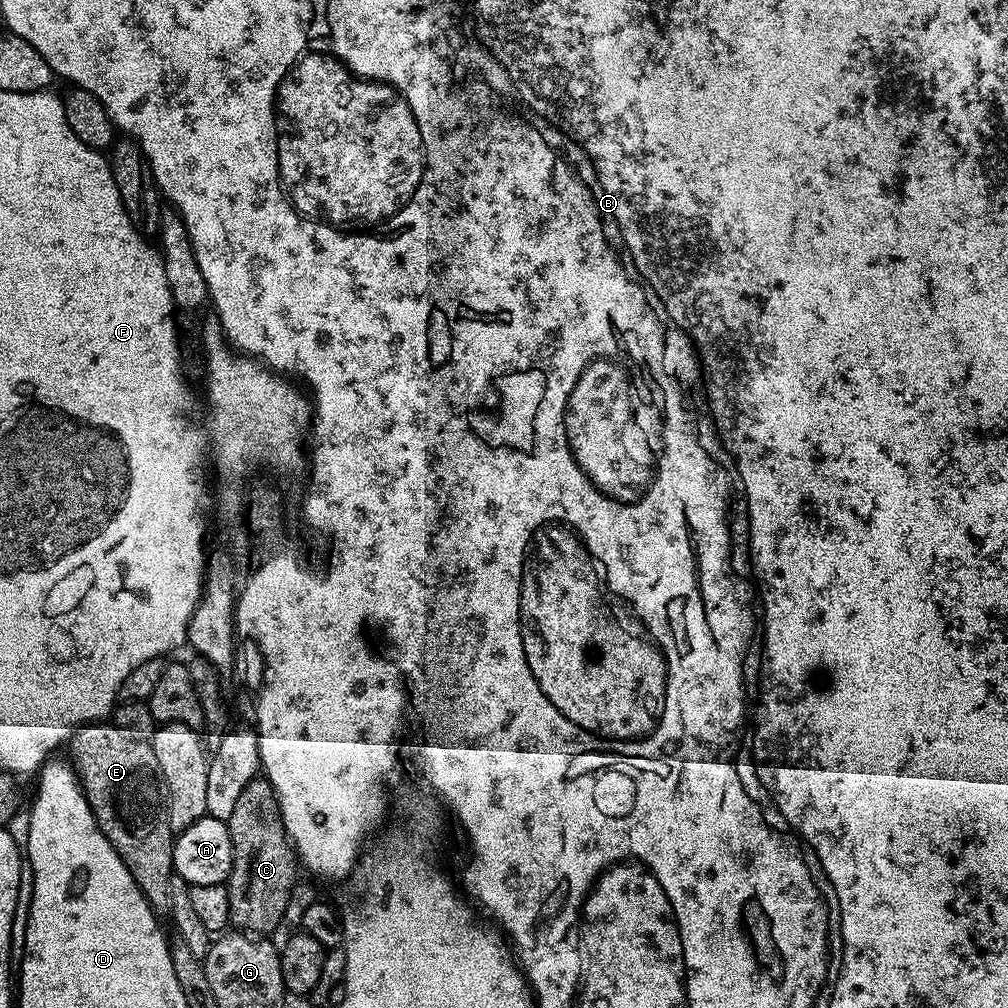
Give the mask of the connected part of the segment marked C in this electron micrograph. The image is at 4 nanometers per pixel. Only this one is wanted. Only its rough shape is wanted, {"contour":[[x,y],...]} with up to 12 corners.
{"contour":[[267,778],[227,825],[231,923],[272,934],[288,916],[298,857]]}

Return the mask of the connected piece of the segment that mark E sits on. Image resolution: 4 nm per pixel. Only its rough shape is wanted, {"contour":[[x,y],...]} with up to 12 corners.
{"contour":[[111,722],[68,747],[99,829],[158,918],[175,835],[149,741]]}

